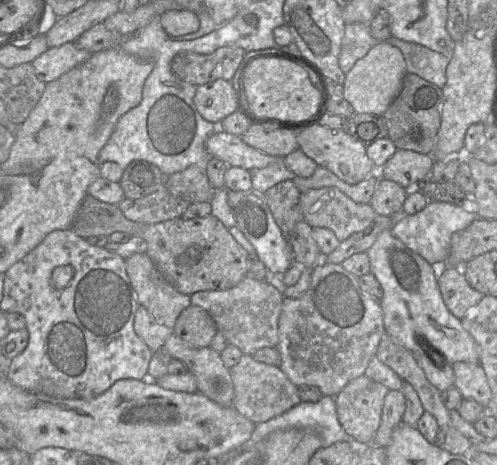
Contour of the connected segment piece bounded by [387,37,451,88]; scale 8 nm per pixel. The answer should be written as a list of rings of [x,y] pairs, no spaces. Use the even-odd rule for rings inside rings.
[[[390,37],[387,41],[401,50],[407,73],[417,74],[440,88],[445,86],[446,69],[451,55],[444,55],[421,44],[406,42],[396,37]]]

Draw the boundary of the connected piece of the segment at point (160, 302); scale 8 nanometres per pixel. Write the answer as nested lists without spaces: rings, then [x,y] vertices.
[[[146,253],[133,254],[125,259],[125,263],[139,305],[145,307],[158,324],[173,328],[179,314],[191,305],[190,295],[180,293],[167,282]]]

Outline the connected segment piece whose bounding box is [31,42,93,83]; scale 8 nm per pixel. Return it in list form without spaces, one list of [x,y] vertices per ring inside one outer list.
[[[67,42],[59,47],[49,48],[31,64],[38,79],[49,83],[85,62],[92,54],[85,49],[78,48],[74,42]]]

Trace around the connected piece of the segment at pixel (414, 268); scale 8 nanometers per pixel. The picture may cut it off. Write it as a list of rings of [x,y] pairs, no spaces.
[[[391,229],[382,231],[375,243],[366,251],[370,259],[371,273],[383,289],[380,306],[383,311],[385,333],[394,343],[412,353],[424,353],[420,338],[435,351],[428,354],[437,366],[455,362],[479,363],[477,345],[471,334],[463,327],[461,319],[446,307],[438,288],[438,269],[423,257],[411,251],[392,235]]]

